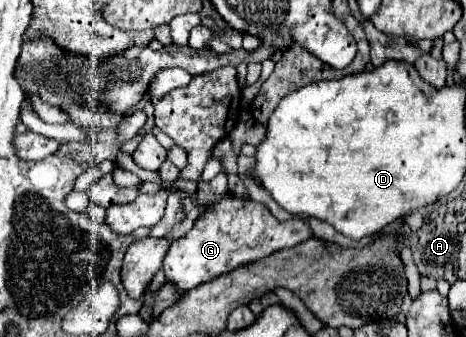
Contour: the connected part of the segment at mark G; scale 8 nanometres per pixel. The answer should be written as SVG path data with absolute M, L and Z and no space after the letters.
M226 193L214 207L206 207L206 215L202 215L178 243L170 245L162 267L168 281L176 283L180 291L188 291L240 265L258 261L278 249L294 247L310 237L312 227L308 221L278 221L266 205Z

